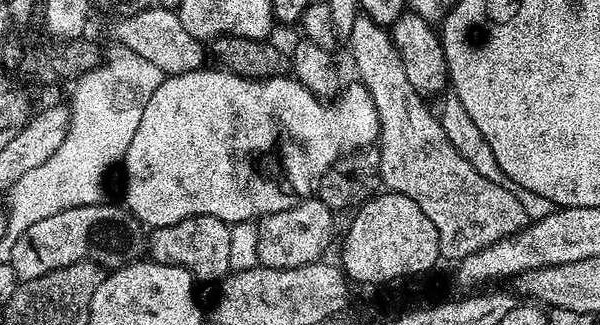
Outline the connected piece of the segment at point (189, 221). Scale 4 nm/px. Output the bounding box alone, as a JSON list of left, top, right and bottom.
[146,216,231,282]

